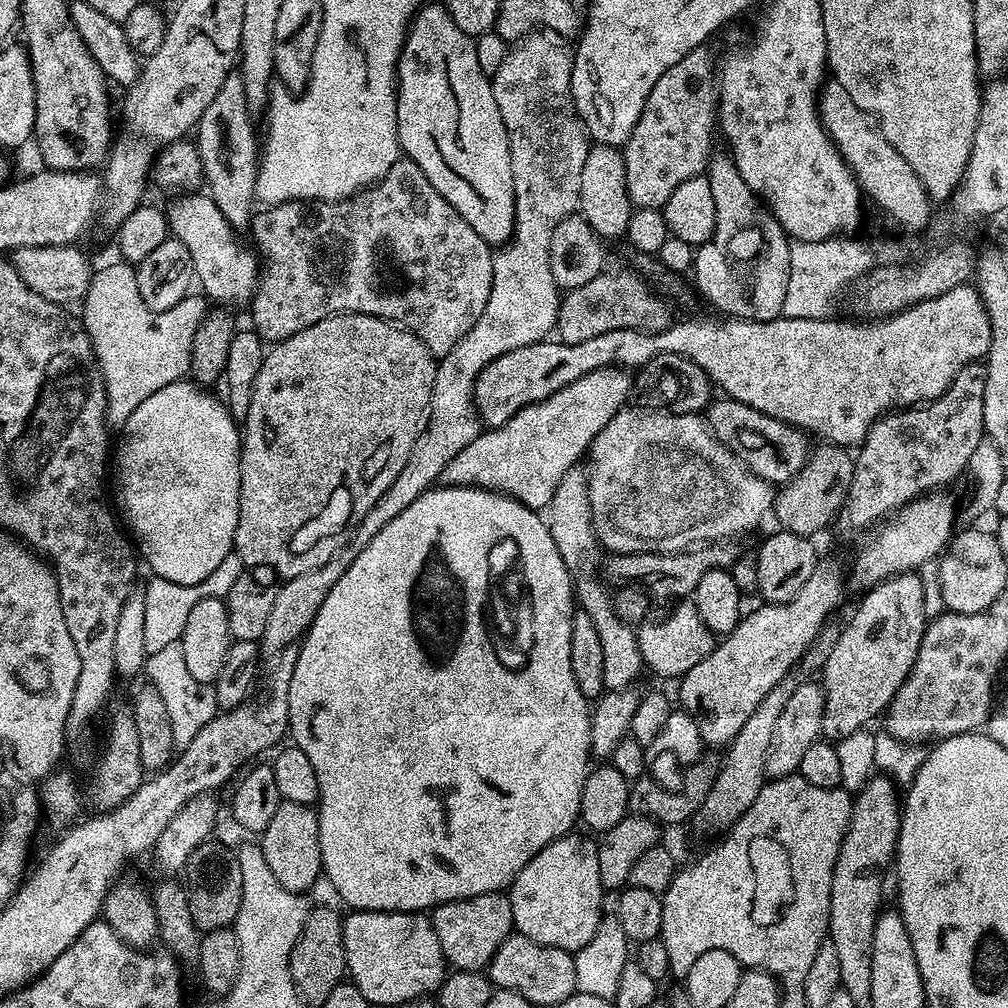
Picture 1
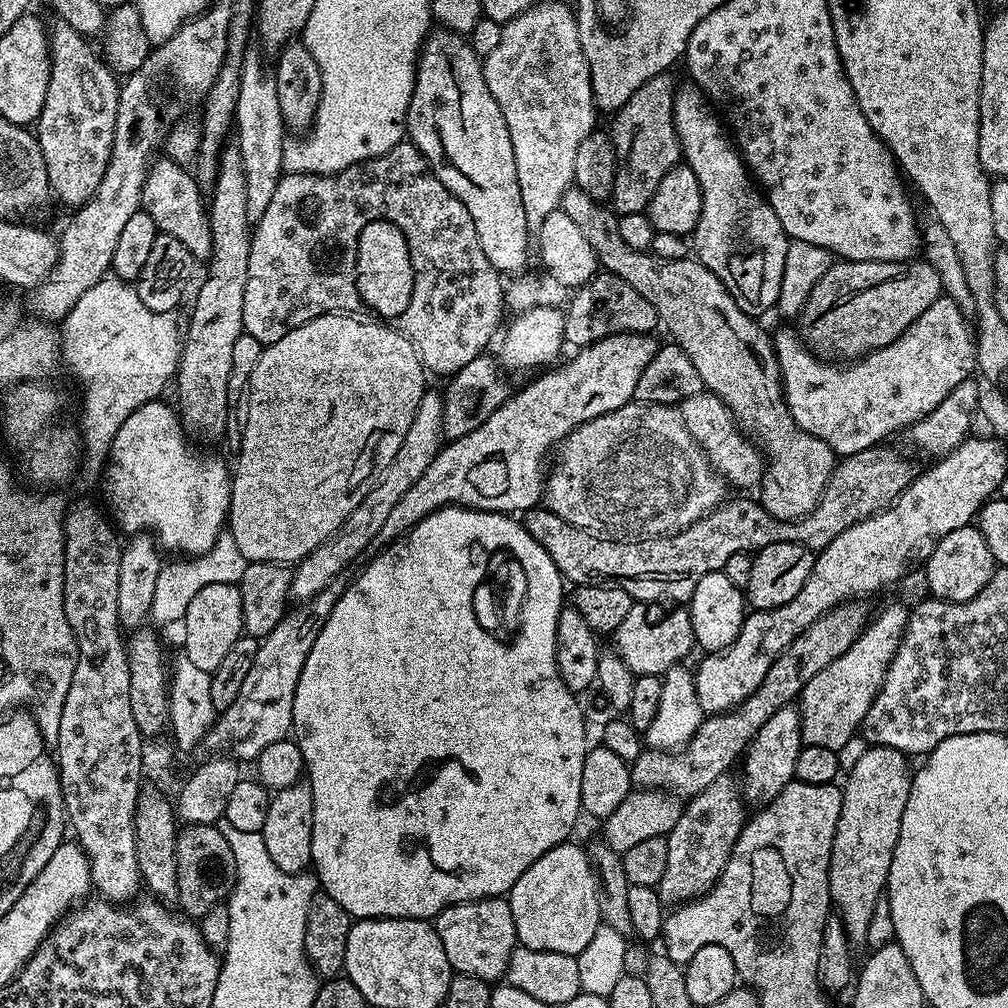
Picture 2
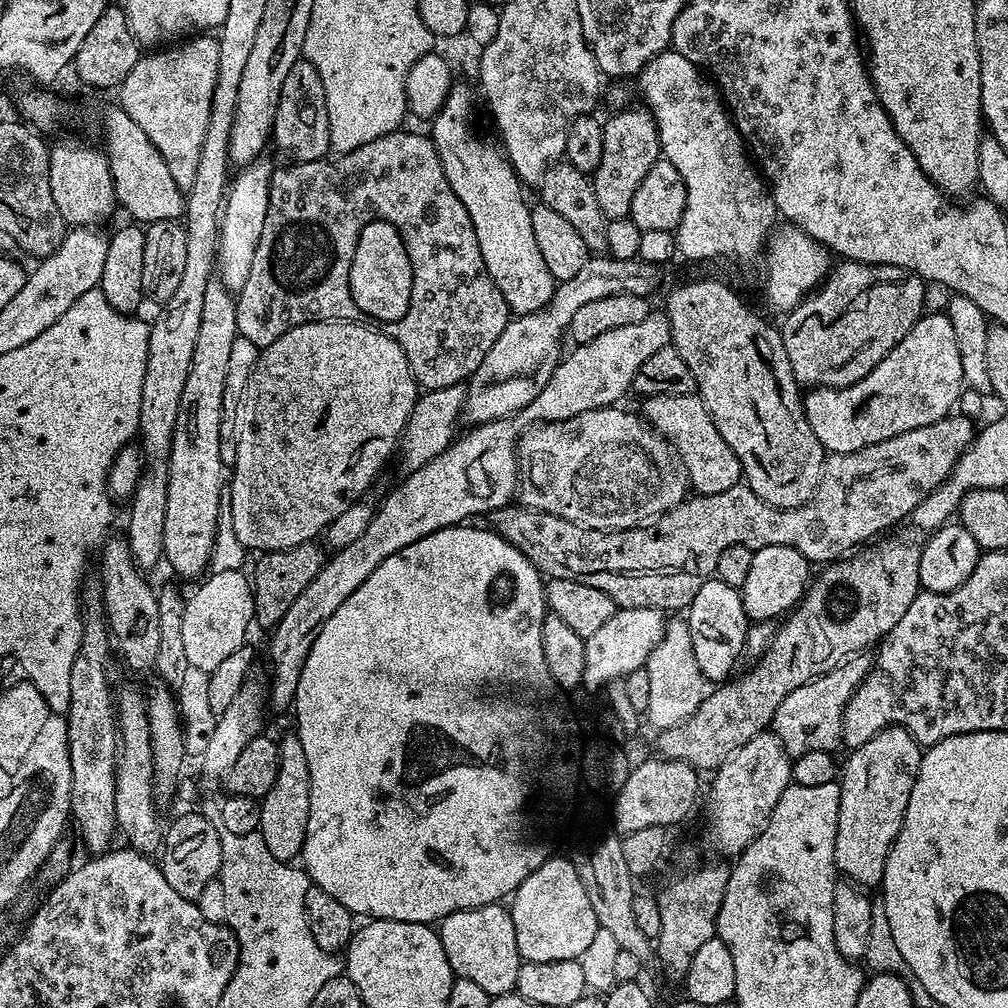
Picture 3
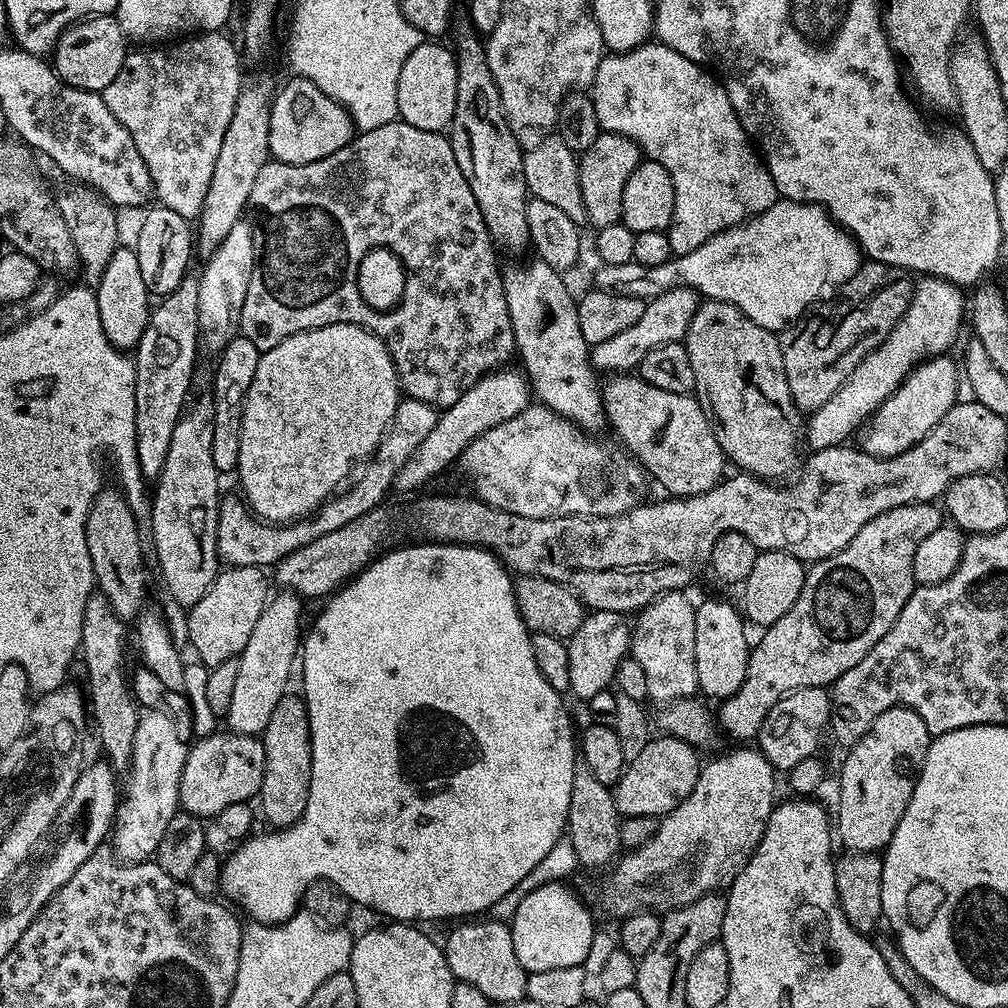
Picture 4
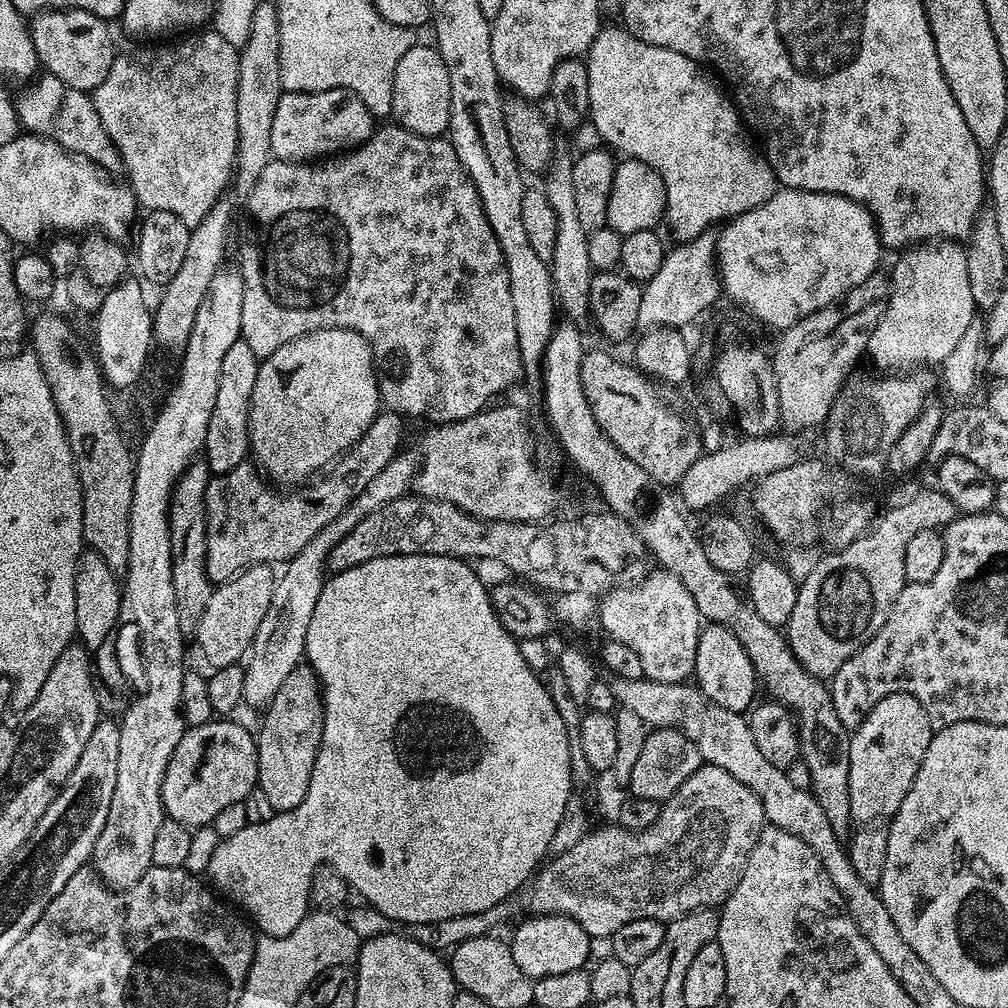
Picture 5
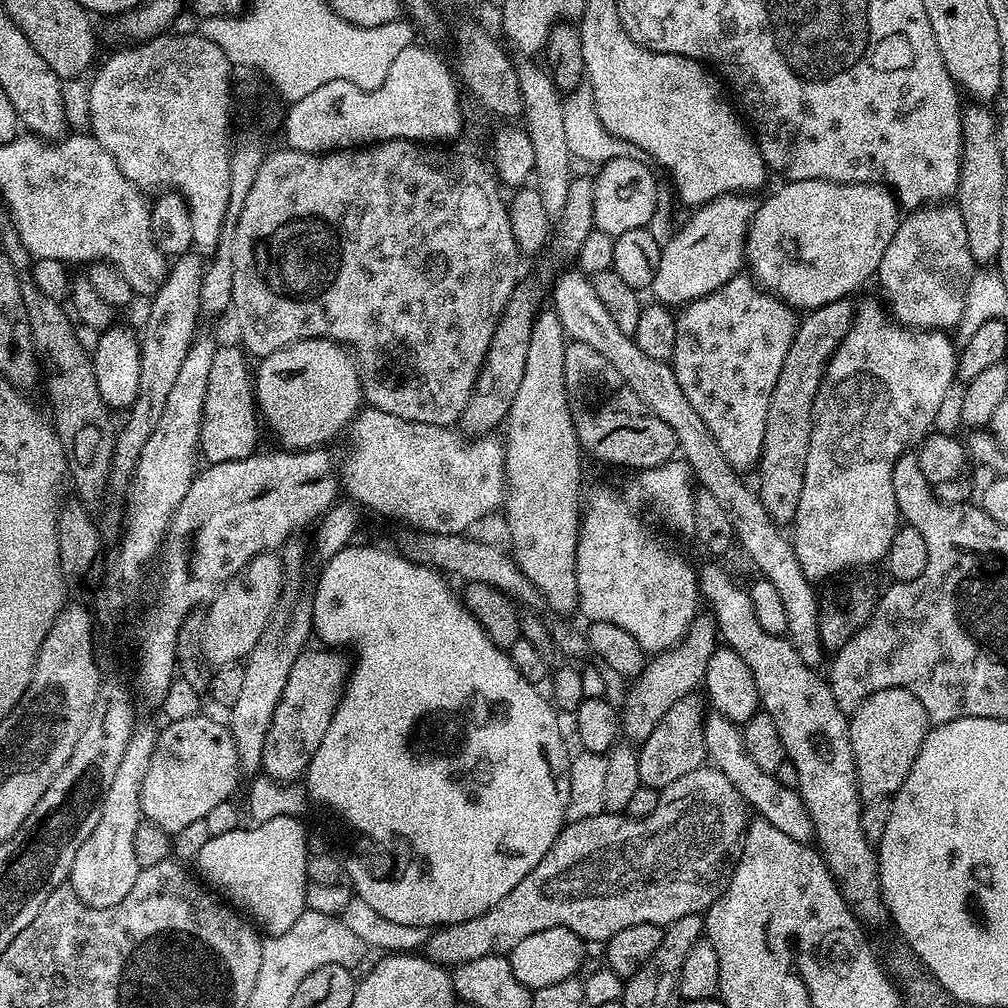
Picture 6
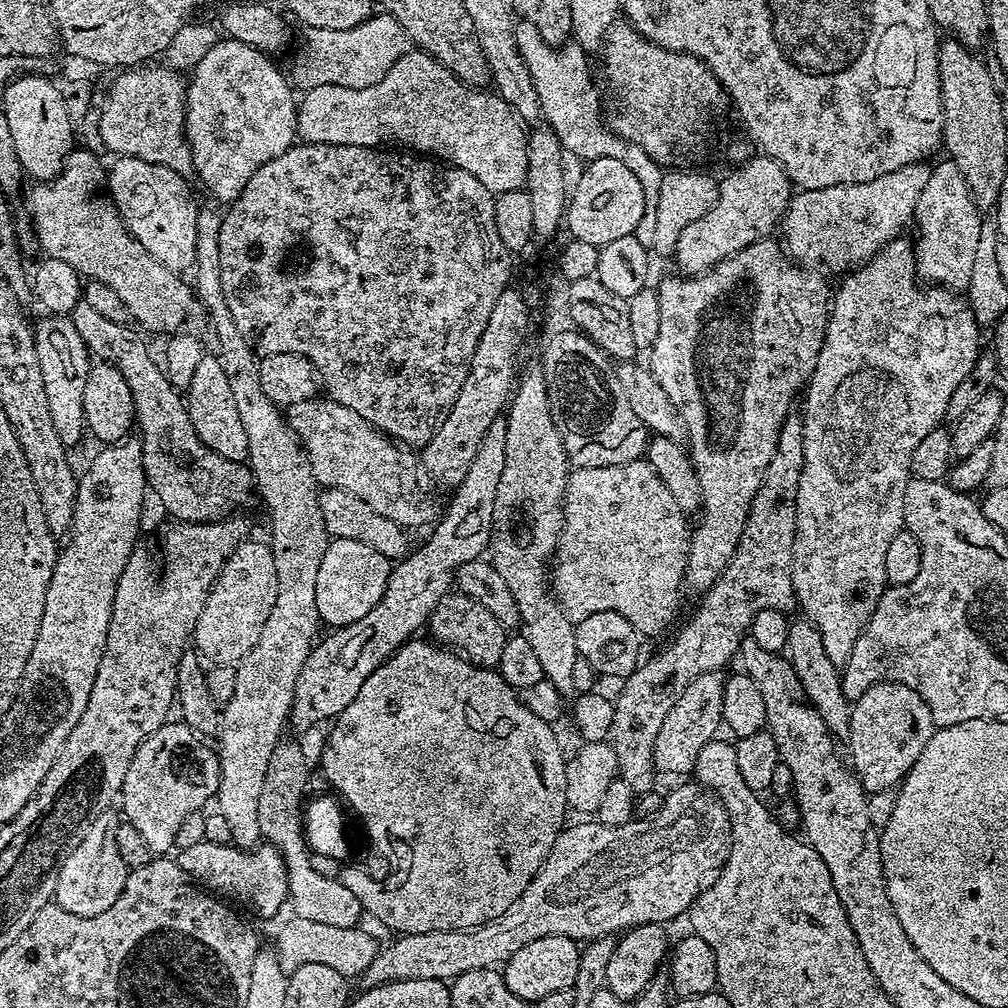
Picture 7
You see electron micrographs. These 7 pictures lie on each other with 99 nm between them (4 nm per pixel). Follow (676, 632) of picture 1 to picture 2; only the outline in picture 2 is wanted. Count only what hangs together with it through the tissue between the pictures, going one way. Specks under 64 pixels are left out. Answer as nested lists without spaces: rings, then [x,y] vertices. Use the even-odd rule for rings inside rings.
[[[656,602],[633,603],[630,614],[626,614],[622,626],[618,626],[614,633],[614,651],[622,658],[622,662],[626,662],[626,666],[630,666],[636,677],[663,677],[675,664],[687,661],[696,644],[691,611],[684,606],[673,607],[676,608],[673,612],[663,612],[660,608],[663,607]]]

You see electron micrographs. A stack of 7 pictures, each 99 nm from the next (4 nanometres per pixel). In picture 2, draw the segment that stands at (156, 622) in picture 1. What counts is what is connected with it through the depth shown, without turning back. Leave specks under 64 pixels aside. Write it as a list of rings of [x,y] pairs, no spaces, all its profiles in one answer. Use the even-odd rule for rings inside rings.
[[[225,530],[215,540],[214,546],[202,556],[193,558],[176,558],[174,562],[163,563],[159,570],[158,579],[154,584],[154,602],[151,603],[149,615],[160,624],[179,623],[185,616],[190,601],[208,585],[237,585],[248,565],[242,550],[234,541],[231,532]]]

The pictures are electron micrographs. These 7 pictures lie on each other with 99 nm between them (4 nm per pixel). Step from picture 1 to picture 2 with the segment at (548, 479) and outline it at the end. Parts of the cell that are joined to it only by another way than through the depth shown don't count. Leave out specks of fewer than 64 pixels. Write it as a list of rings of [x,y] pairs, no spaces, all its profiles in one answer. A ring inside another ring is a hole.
[[[623,332],[622,334],[614,334],[602,338],[598,342],[588,344],[584,348],[579,349],[573,360],[565,362],[561,368],[553,367],[551,370],[543,371],[537,380],[532,380],[525,386],[521,392],[513,391],[506,402],[502,402],[502,406],[498,406],[498,410],[494,410],[494,414],[490,414],[490,418],[486,418],[486,422],[482,422],[482,426],[478,426],[478,430],[470,430],[470,434],[466,434],[462,438],[445,443],[441,447],[440,453],[434,458],[434,462],[430,462],[430,466],[426,466],[426,471],[422,474],[422,478],[418,478],[418,482],[414,482],[414,486],[410,486],[410,490],[406,490],[406,494],[402,494],[402,498],[398,498],[394,510],[390,510],[390,515],[386,518],[385,524],[380,531],[379,539],[384,542],[399,540],[405,532],[411,530],[415,524],[422,522],[422,518],[426,518],[430,513],[438,511],[440,508],[449,506],[459,506],[462,508],[476,508],[479,512],[503,512],[505,514],[523,514],[529,512],[541,503],[544,486],[546,483],[546,464],[544,468],[544,459],[559,445],[561,440],[567,438],[572,431],[578,426],[582,426],[587,420],[598,418],[602,414],[610,414],[614,410],[618,410],[622,406],[633,403],[636,387],[638,386],[638,378],[642,378],[642,370],[646,370],[646,366],[650,366],[650,362],[654,358],[658,347],[657,337],[652,334],[643,332]]]

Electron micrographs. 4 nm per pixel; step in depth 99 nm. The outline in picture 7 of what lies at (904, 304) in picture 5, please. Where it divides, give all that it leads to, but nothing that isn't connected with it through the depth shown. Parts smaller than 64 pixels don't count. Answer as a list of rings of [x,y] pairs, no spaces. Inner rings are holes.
[[[947,158],[941,160],[941,164],[932,164],[930,182],[926,182],[916,203],[916,274],[921,281],[936,286],[967,286],[970,270],[974,268],[974,250],[980,241],[982,212],[968,193],[962,174],[958,174],[958,166],[954,166]]]

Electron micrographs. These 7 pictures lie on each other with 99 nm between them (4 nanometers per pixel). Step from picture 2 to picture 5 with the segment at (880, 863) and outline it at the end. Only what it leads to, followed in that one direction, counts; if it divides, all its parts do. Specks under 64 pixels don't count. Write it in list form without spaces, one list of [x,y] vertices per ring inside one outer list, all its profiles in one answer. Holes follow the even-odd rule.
[[[890,694],[866,714],[866,718],[851,733],[850,746],[850,814],[857,825],[870,823],[872,820],[883,820],[896,815],[898,806],[902,806],[902,798],[910,794],[910,786],[914,786],[914,778],[918,774],[918,766],[922,766],[922,758],[930,746],[934,729],[930,718],[926,718],[926,710],[922,710],[922,702],[910,694]]]

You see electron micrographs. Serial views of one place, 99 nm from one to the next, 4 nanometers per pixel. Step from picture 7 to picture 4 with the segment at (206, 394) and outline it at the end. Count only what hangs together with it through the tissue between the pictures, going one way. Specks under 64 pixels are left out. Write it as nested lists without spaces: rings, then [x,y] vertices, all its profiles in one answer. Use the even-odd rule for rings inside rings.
[[[239,334],[218,354],[217,360],[220,361],[216,364],[216,377],[212,380],[210,395],[214,406],[214,466],[221,474],[236,472],[244,399],[250,390],[250,382],[254,382],[254,370],[258,370],[261,355],[250,338]]]

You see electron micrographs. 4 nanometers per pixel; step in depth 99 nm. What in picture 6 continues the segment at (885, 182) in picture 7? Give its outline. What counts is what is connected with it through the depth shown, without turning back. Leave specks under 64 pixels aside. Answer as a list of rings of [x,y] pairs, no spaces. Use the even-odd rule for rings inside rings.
[[[789,180],[781,183],[781,188],[777,192],[772,192],[763,201],[759,201],[754,218],[748,227],[748,236],[744,240],[744,255],[746,264],[750,269],[750,275],[765,292],[781,299],[785,304],[789,304],[794,310],[811,310],[821,308],[835,300],[843,300],[851,297],[855,288],[860,288],[868,279],[875,277],[880,271],[882,254],[886,254],[886,246],[890,246],[890,238],[900,228],[902,219],[902,209],[896,203],[896,198],[892,194],[891,188],[885,188],[882,184],[839,184],[829,180]]]

